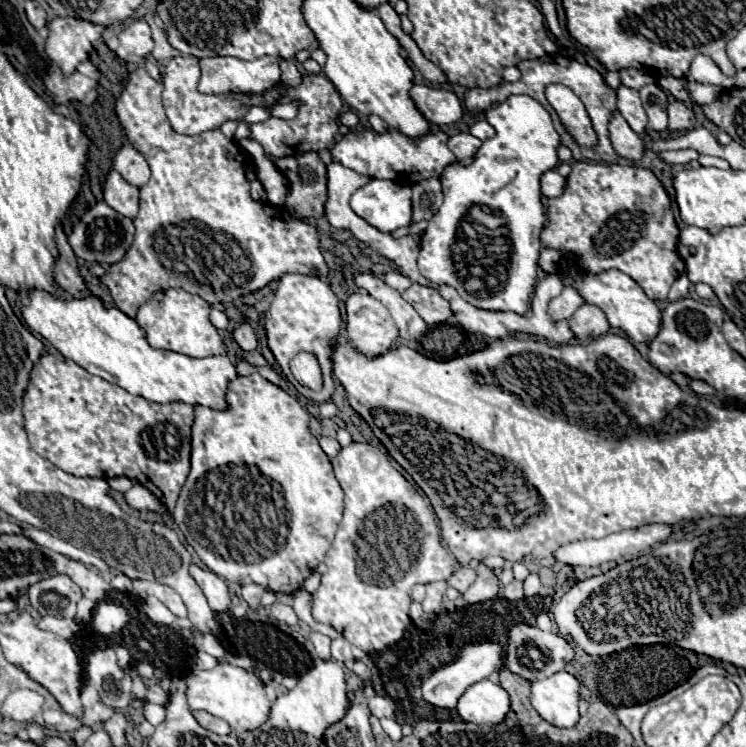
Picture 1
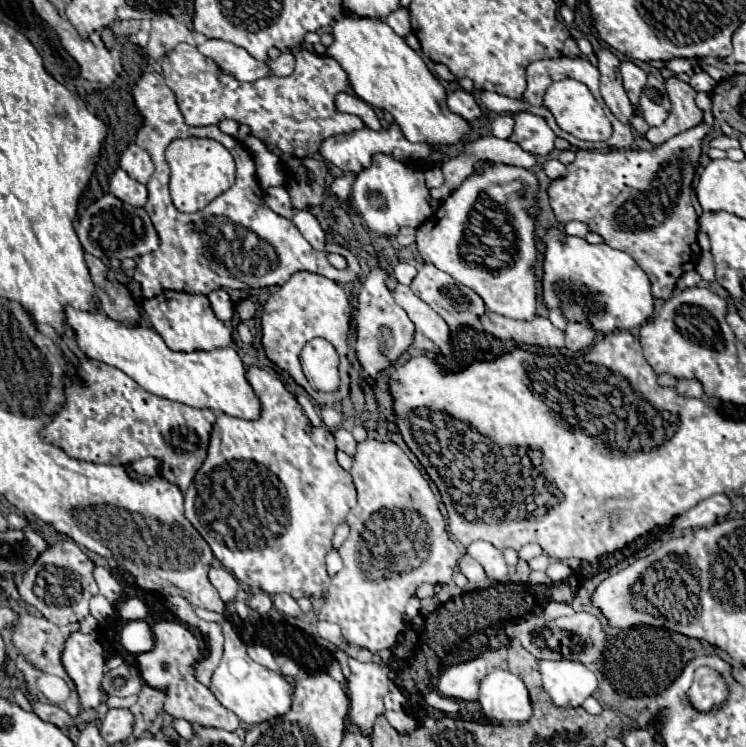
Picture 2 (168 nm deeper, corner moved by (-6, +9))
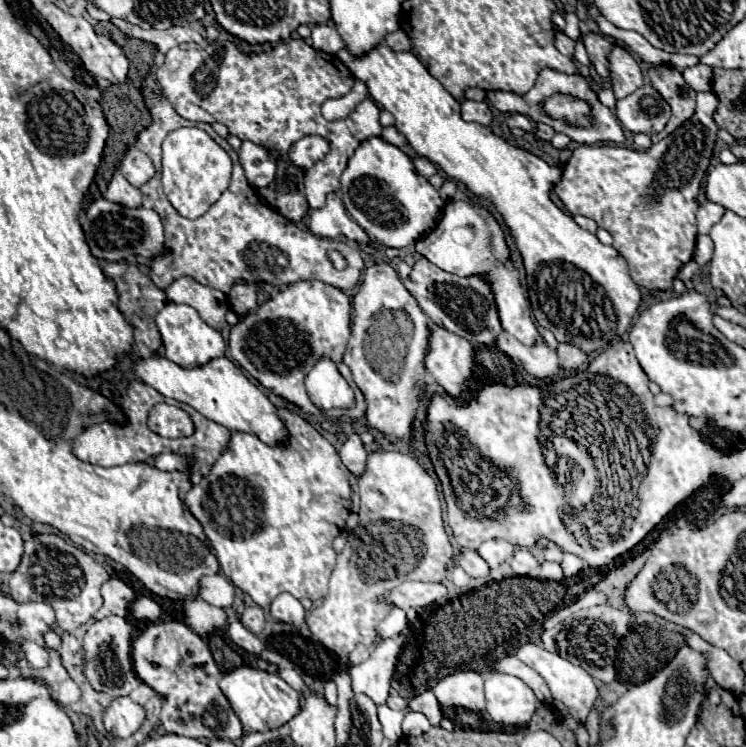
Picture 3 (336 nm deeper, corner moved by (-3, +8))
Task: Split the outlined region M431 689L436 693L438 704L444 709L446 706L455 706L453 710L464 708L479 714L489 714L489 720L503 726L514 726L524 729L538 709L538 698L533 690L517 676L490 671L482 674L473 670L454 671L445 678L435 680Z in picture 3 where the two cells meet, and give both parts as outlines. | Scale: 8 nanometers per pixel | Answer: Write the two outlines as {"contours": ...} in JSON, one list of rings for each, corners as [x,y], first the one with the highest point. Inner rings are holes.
{"contours":[[[[473,670],[454,671],[434,683],[431,689],[436,693],[437,702],[442,708],[455,706],[455,711],[464,708],[485,714],[484,674]]],[[[494,670],[484,676],[484,696],[486,716],[503,726],[524,729],[538,709],[538,698],[521,678]]]]}

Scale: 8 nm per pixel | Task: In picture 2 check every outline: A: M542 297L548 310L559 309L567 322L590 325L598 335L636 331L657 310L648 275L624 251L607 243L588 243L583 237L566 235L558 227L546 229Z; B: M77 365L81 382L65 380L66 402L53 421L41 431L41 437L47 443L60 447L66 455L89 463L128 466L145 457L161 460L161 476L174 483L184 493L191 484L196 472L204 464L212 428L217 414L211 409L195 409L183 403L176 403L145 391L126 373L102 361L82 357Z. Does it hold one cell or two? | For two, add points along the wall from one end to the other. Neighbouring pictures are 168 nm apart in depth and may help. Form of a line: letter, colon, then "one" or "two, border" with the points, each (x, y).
A: one
B: one

